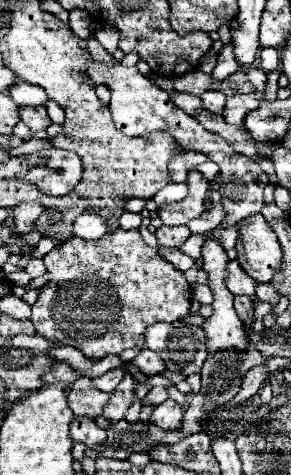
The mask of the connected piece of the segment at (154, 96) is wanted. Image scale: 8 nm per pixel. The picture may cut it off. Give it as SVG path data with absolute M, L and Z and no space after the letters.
M92 62L86 70L86 78L98 84L106 84L112 98L110 98L110 112L112 120L118 130L122 130L126 136L148 136L152 130L166 130L174 136L174 140L186 148L186 150L200 150L204 154L210 154L210 158L218 164L224 164L234 156L236 152L228 146L224 138L218 138L216 134L208 132L194 116L180 110L168 96L166 90L158 88L150 78L142 76L138 68L126 68L122 62Z

